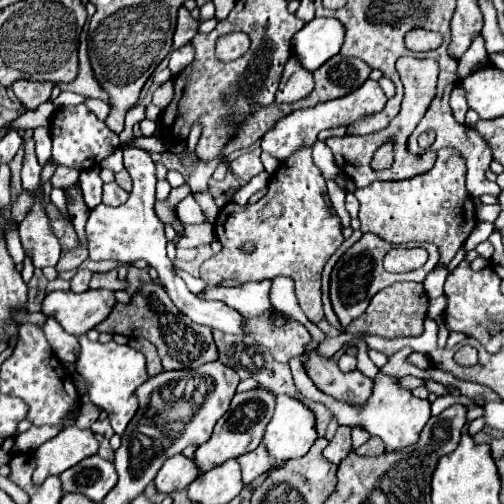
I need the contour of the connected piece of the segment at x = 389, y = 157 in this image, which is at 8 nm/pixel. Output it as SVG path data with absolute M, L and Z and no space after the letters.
M388 140L386 144L382 144L376 150L376 154L374 154L370 164L372 164L374 170L386 170L386 168L392 166L392 162L394 162L394 144L392 144L392 140Z

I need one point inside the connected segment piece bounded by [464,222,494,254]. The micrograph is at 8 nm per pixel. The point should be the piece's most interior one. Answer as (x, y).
(483, 229)

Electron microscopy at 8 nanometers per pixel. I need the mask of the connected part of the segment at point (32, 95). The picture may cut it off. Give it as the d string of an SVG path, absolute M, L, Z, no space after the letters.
M18 80L12 86L14 96L20 100L20 104L26 110L36 110L40 104L50 100L50 92L52 92L54 84L44 84L44 82L28 82L28 80Z

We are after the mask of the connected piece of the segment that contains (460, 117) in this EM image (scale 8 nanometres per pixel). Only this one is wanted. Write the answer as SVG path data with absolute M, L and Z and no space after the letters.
M456 86L452 96L450 96L450 107L452 109L452 114L456 122L464 124L464 116L468 112L468 104L464 100L464 88L462 86Z

